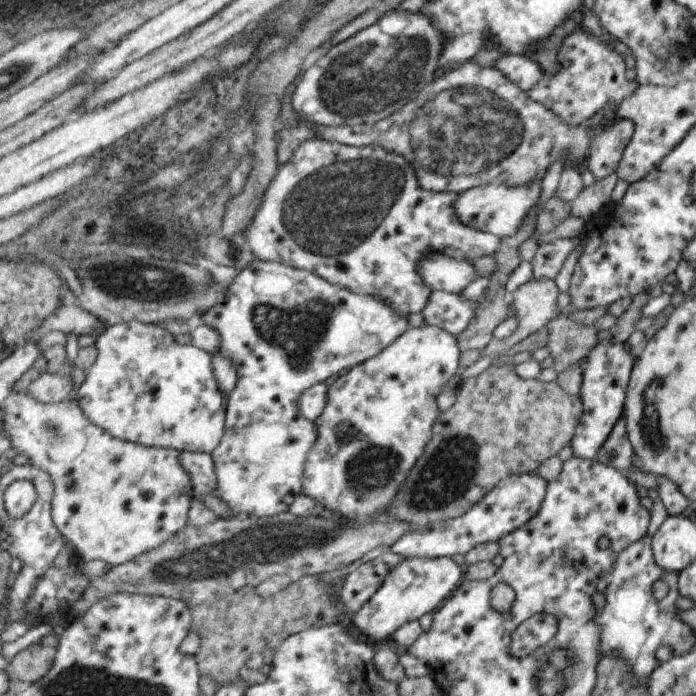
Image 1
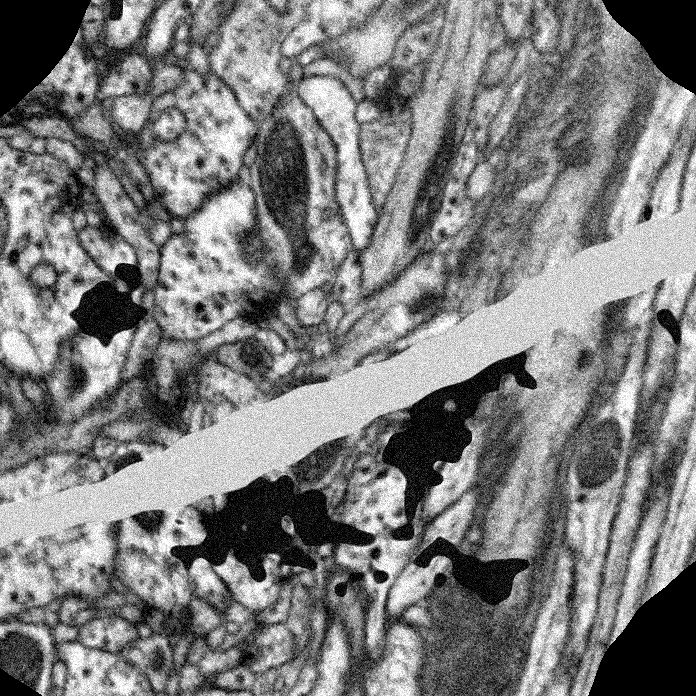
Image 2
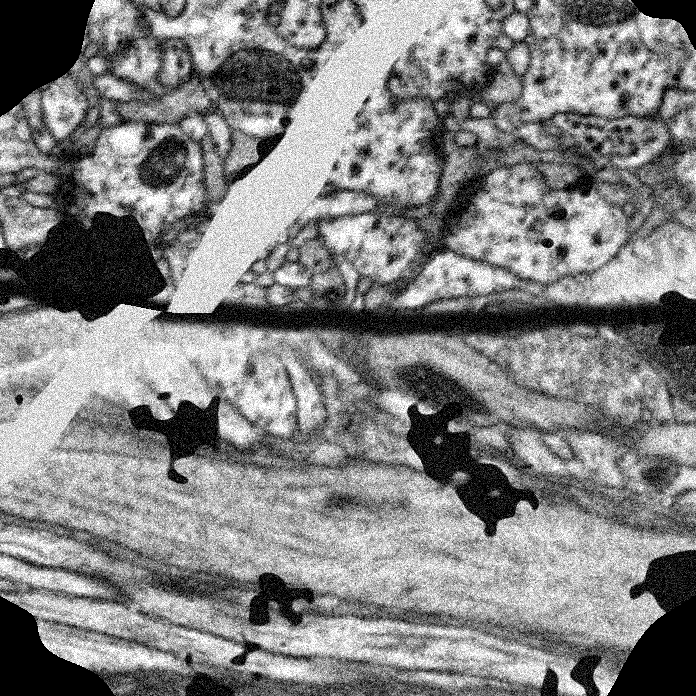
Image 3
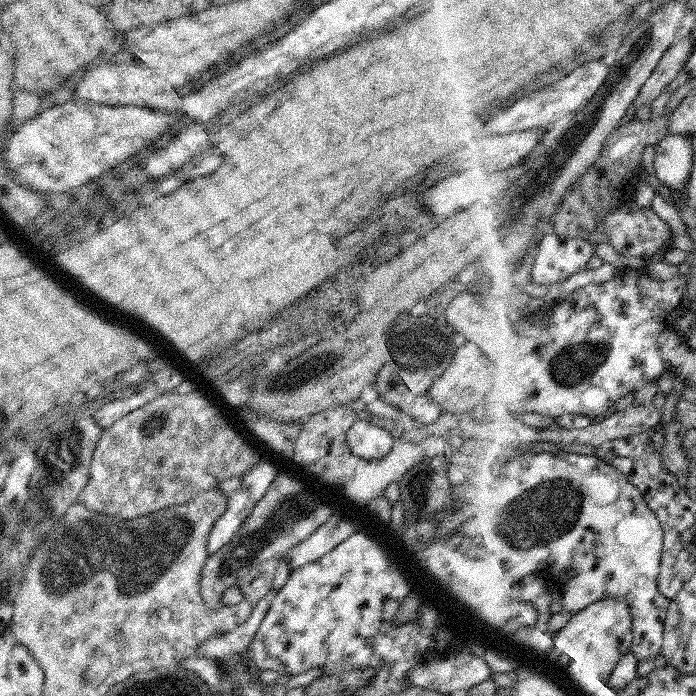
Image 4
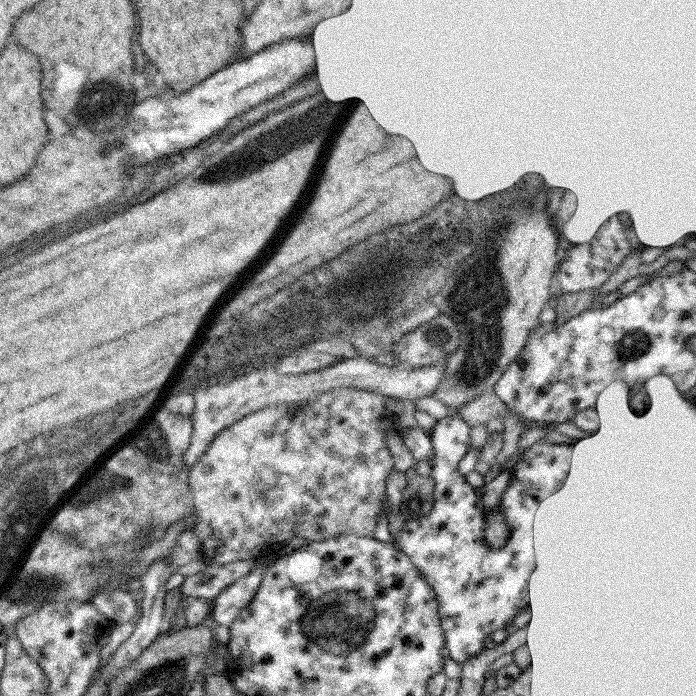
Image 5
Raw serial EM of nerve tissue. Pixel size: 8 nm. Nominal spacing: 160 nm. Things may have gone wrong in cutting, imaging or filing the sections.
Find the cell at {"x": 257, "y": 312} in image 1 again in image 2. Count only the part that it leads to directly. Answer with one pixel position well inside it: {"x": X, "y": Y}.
{"x": 345, "y": 288}

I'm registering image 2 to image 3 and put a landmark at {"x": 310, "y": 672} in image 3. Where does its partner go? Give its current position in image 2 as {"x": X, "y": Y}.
{"x": 670, "y": 431}

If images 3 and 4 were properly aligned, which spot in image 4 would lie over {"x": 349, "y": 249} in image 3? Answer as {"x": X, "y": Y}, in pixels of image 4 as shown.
{"x": 438, "y": 503}

